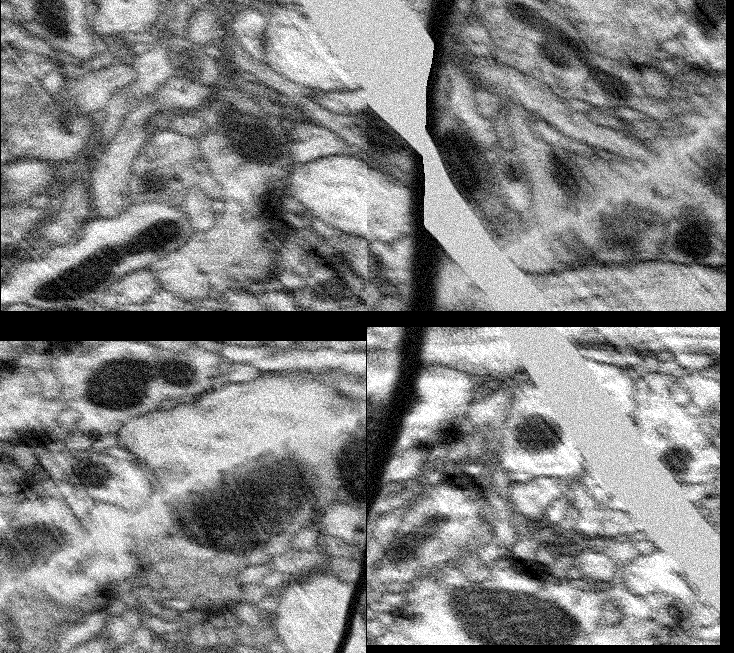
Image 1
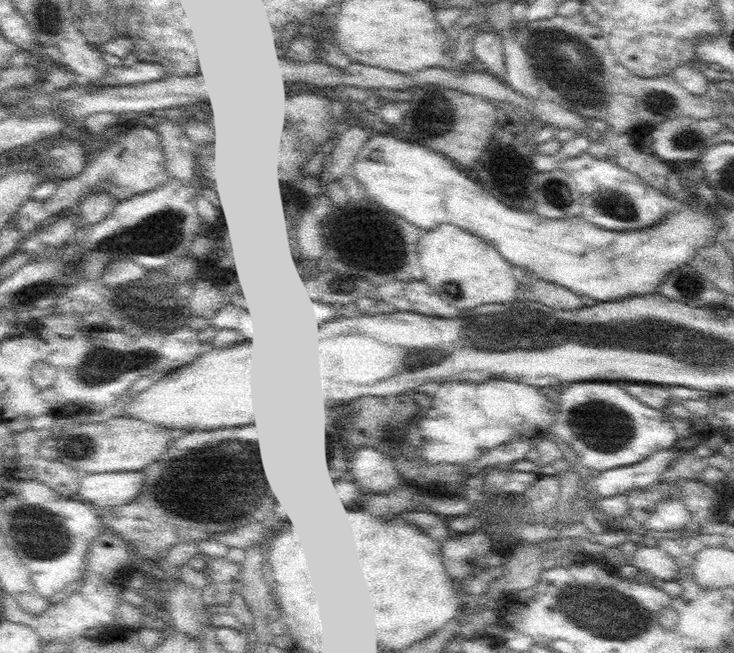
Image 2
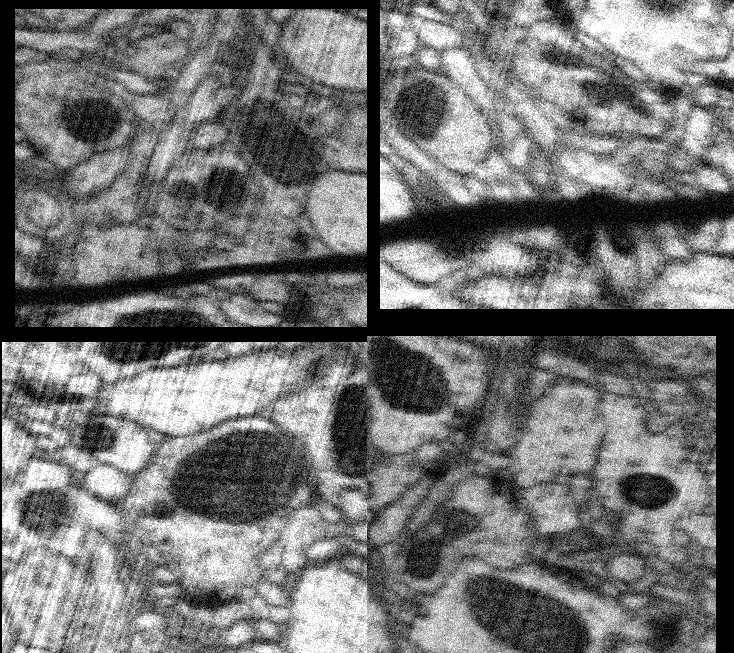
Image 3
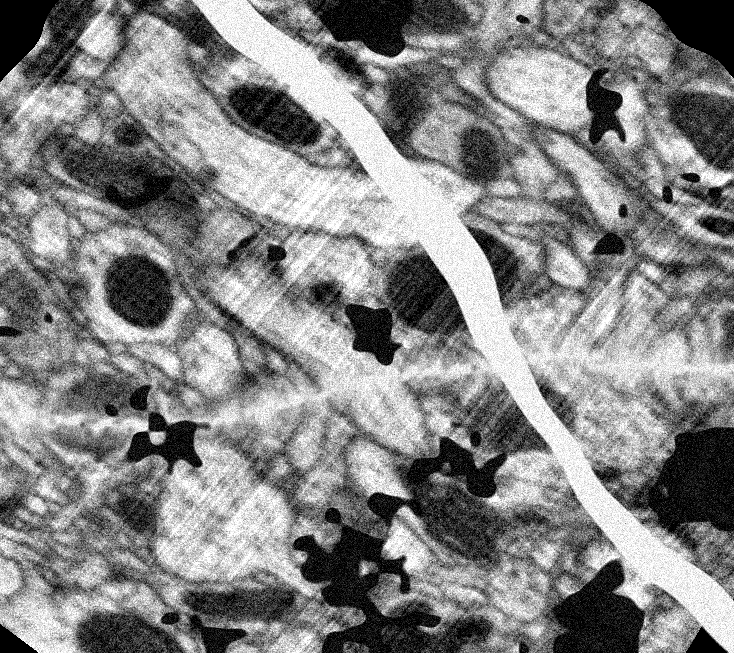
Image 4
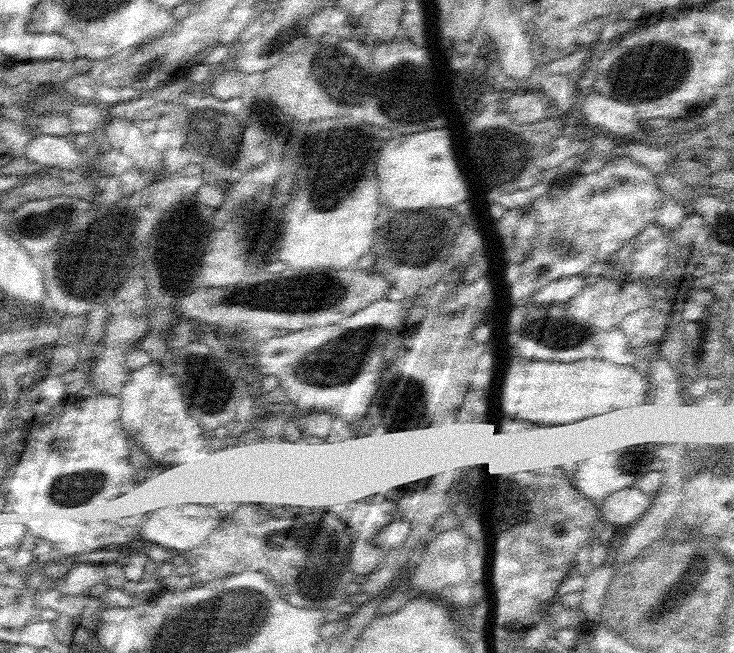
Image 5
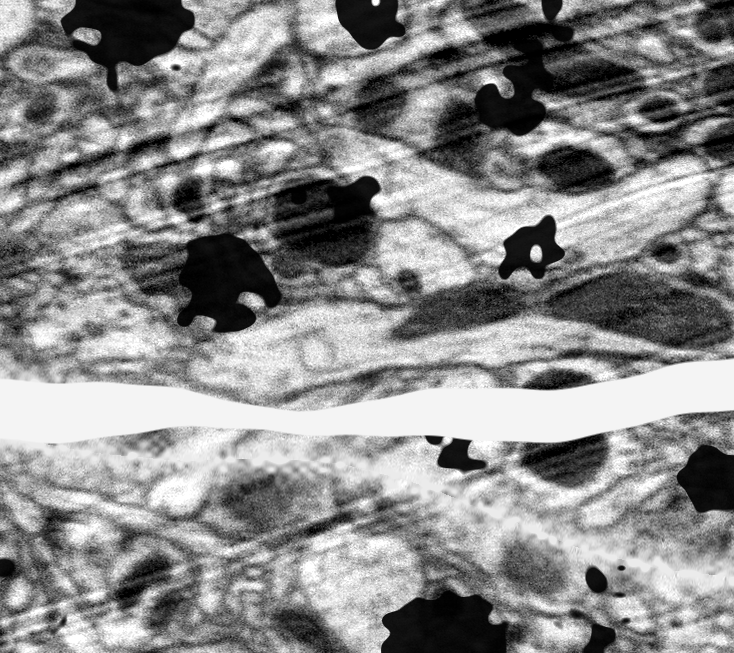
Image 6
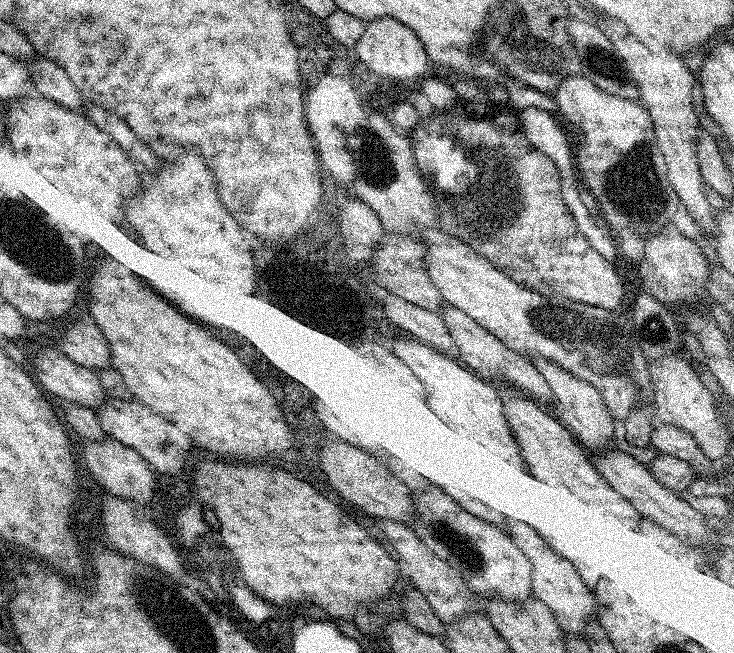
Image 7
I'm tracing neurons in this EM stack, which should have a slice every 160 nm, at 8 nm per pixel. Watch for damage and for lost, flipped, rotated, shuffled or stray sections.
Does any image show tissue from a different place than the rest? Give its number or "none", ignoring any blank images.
7

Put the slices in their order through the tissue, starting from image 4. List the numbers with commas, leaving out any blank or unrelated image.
4, 6, 2, 1, 3, 5

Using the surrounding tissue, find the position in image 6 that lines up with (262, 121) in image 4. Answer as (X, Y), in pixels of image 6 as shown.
(562, 178)

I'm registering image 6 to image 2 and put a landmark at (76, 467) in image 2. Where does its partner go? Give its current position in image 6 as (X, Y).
(131, 481)

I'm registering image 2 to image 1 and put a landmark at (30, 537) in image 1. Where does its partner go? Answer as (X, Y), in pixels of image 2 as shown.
(11, 508)

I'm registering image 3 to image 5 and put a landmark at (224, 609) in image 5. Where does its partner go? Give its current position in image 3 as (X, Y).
(502, 595)

